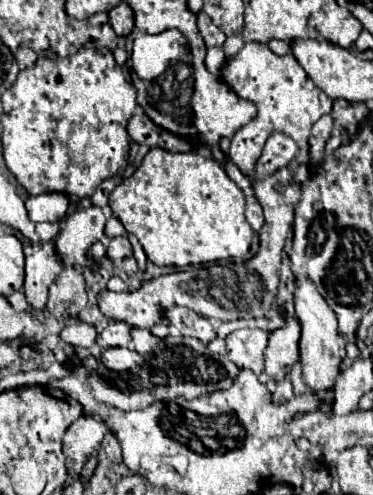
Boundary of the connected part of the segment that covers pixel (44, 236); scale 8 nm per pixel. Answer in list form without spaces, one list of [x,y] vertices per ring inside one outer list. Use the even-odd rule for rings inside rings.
[[[37,222],[37,224],[33,224],[33,228],[35,228],[39,242],[49,242],[57,236],[57,224],[53,224],[53,222]]]

